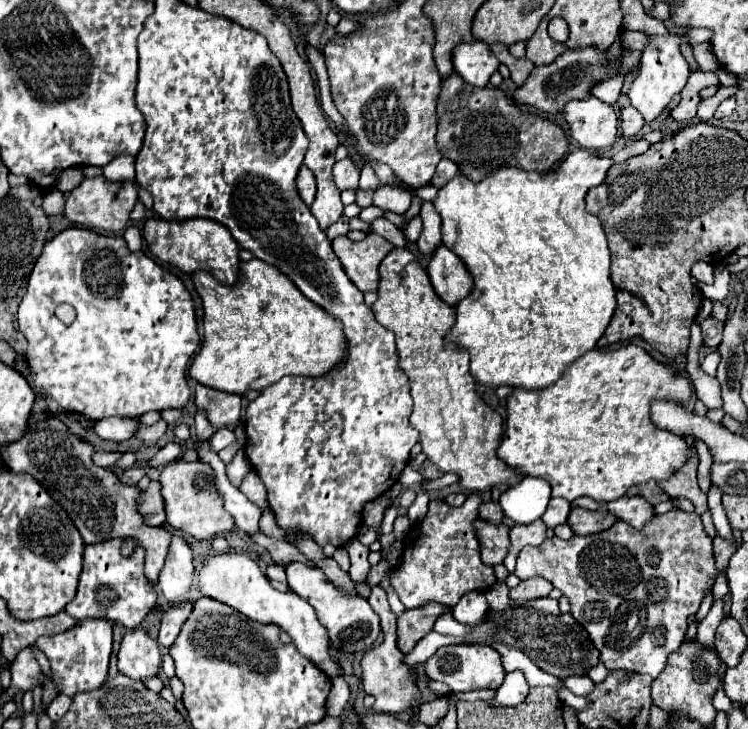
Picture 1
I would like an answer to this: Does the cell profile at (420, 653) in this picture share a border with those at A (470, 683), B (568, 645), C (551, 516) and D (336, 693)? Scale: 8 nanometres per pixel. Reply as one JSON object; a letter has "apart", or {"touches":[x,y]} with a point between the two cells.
{"A":{"touches":[440,647]},"B":{"touches":[447,635]},"C":"apart","D":"apart"}

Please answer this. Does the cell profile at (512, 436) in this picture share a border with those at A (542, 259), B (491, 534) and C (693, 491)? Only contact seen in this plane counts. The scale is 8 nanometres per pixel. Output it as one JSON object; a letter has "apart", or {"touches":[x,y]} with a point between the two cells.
{"A":{"touches":[559,376]},"B":"apart","C":{"touches":[678,469]}}

